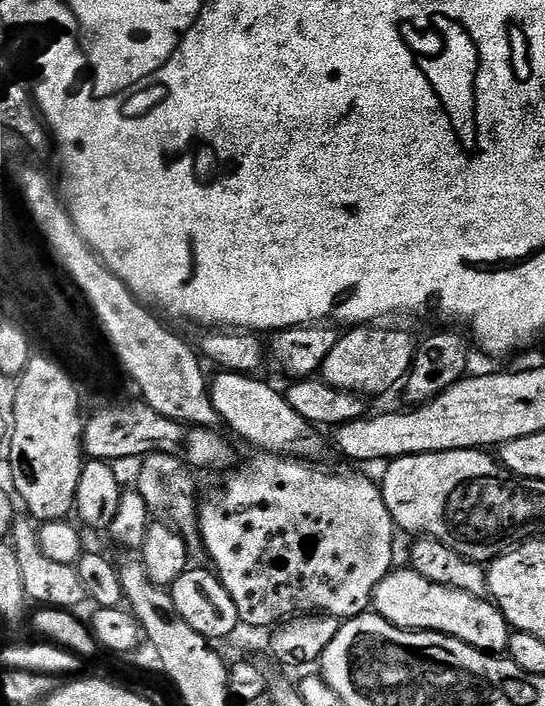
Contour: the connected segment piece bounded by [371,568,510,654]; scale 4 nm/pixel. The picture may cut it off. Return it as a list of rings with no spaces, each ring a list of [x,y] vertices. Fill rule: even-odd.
[[[411,568],[389,572],[375,588],[371,605],[375,615],[381,616],[395,628],[410,632],[441,632],[489,654],[504,654],[508,651],[510,625],[491,599],[438,586],[426,581]]]

